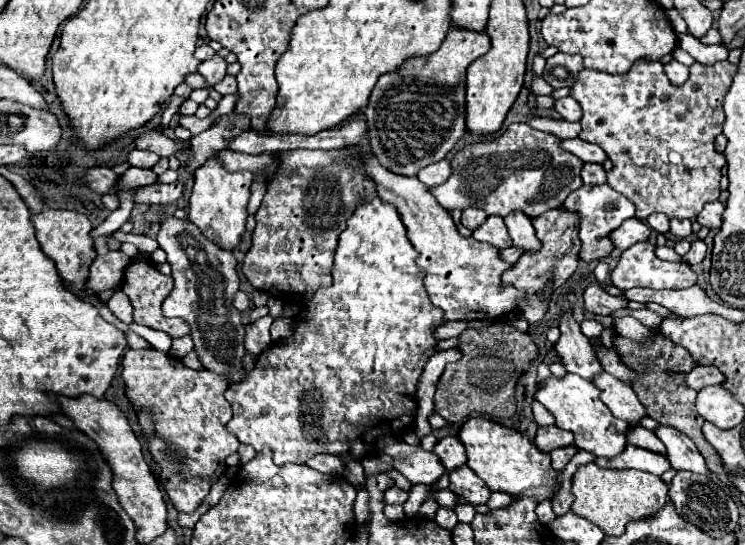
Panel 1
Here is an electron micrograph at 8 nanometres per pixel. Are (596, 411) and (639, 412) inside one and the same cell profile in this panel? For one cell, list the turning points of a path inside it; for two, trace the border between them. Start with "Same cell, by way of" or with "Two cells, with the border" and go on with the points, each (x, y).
Two cells, with the border (594, 382), (596, 388), (599, 388), (601, 401), (607, 405), (611, 413), (615, 417), (631, 423), (632, 426)

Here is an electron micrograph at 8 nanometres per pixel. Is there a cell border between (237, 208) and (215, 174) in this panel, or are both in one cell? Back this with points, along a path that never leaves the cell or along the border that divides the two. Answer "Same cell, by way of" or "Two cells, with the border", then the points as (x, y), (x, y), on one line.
Same cell, by way of (228, 209)

